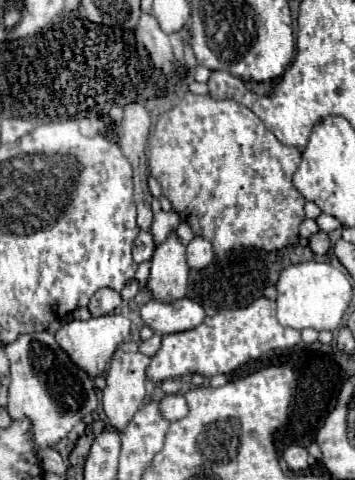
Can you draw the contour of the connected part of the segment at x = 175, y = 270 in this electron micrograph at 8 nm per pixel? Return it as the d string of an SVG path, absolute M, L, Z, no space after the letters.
M170 232L170 236L156 248L152 256L148 290L160 302L172 302L184 298L188 282L188 264L186 264L186 246Z

